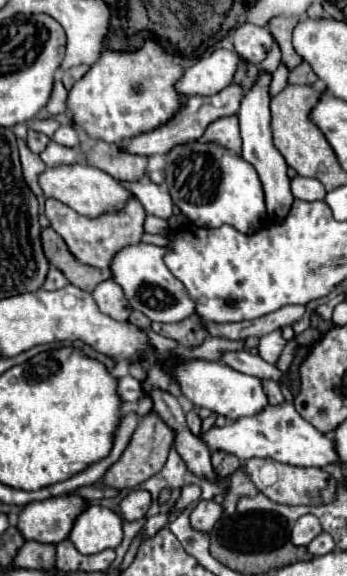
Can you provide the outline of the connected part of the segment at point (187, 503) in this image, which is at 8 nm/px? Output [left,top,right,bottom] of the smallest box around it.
[173,485,201,511]

